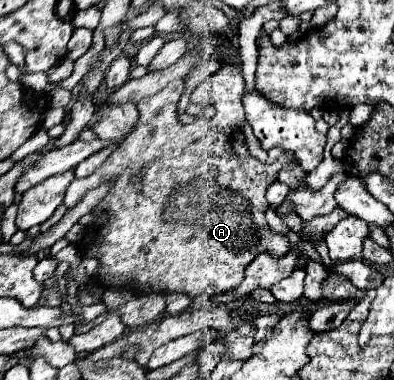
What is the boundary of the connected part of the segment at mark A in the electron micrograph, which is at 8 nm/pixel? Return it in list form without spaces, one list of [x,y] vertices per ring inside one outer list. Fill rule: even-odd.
[[[224,64],[222,68],[222,80],[218,80],[218,74],[216,78],[212,78],[216,82],[216,96],[214,96],[214,108],[216,108],[216,114],[212,118],[202,118],[198,122],[192,122],[192,124],[180,124],[178,122],[178,114],[176,114],[176,104],[178,104],[178,92],[172,92],[170,88],[178,88],[178,82],[170,82],[162,92],[150,96],[150,98],[144,98],[140,100],[136,106],[140,110],[140,122],[138,122],[138,128],[124,140],[120,142],[120,146],[116,148],[116,152],[112,152],[112,156],[108,156],[108,160],[88,178],[82,178],[82,180],[74,180],[68,190],[66,190],[66,198],[64,198],[64,206],[66,208],[72,208],[76,206],[84,196],[86,192],[98,188],[100,184],[104,184],[106,180],[112,182],[108,194],[96,204],[96,210],[92,210],[94,214],[94,222],[84,230],[84,242],[80,244],[82,252],[90,252],[98,262],[98,282],[106,288],[130,288],[130,290],[142,290],[142,292],[160,292],[160,294],[166,294],[166,292],[184,292],[188,294],[190,298],[196,298],[196,296],[218,296],[218,294],[226,294],[230,290],[234,290],[236,286],[240,286],[240,282],[244,280],[244,270],[246,266],[262,252],[270,252],[272,256],[284,256],[288,250],[290,250],[290,240],[284,232],[274,232],[268,222],[266,222],[266,208],[268,208],[268,202],[266,202],[266,190],[270,184],[274,184],[278,180],[278,174],[280,170],[290,170],[292,166],[296,166],[296,158],[292,152],[284,152],[274,164],[264,164],[260,160],[256,160],[248,148],[246,148],[246,142],[244,142],[244,132],[242,128],[246,126],[246,120],[244,120],[244,110],[242,110],[242,104],[240,104],[240,96],[244,94],[244,78],[242,78],[242,66],[240,64]],[[138,172],[144,172],[142,180],[138,182],[132,182],[132,178],[138,174]]]

